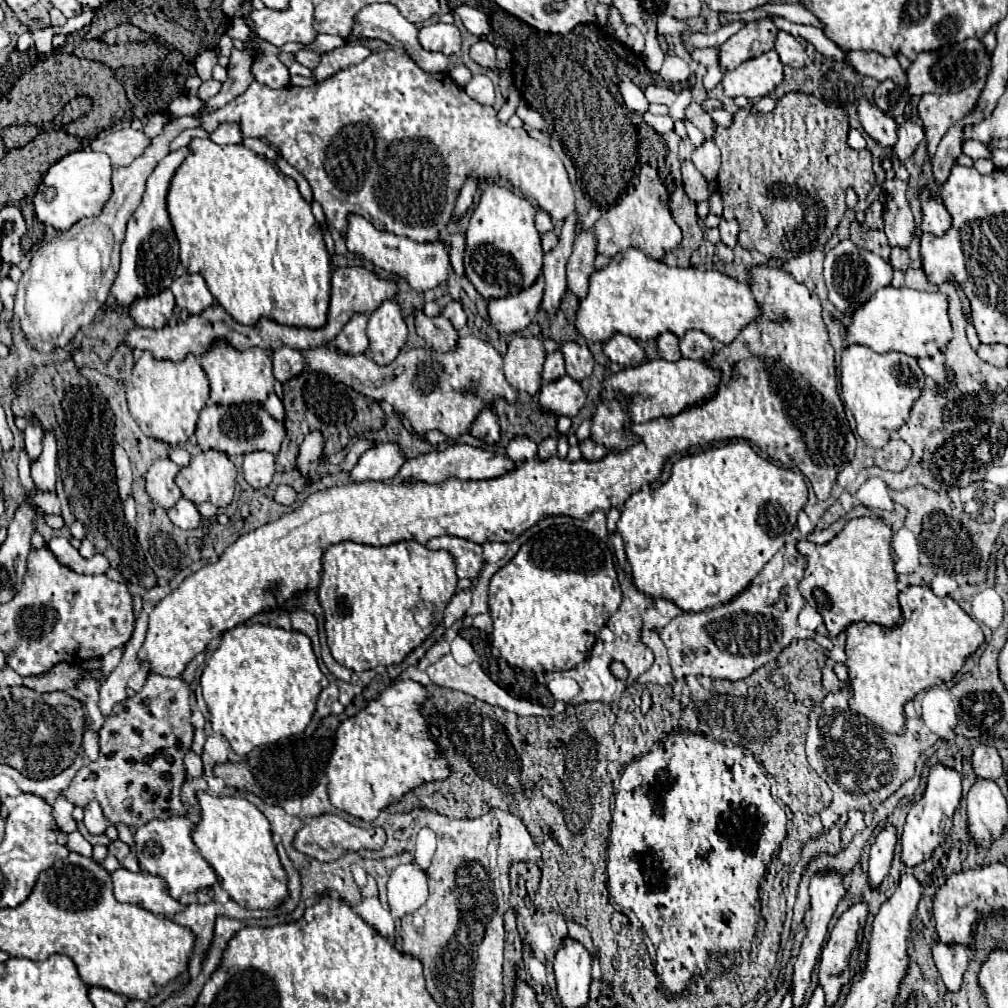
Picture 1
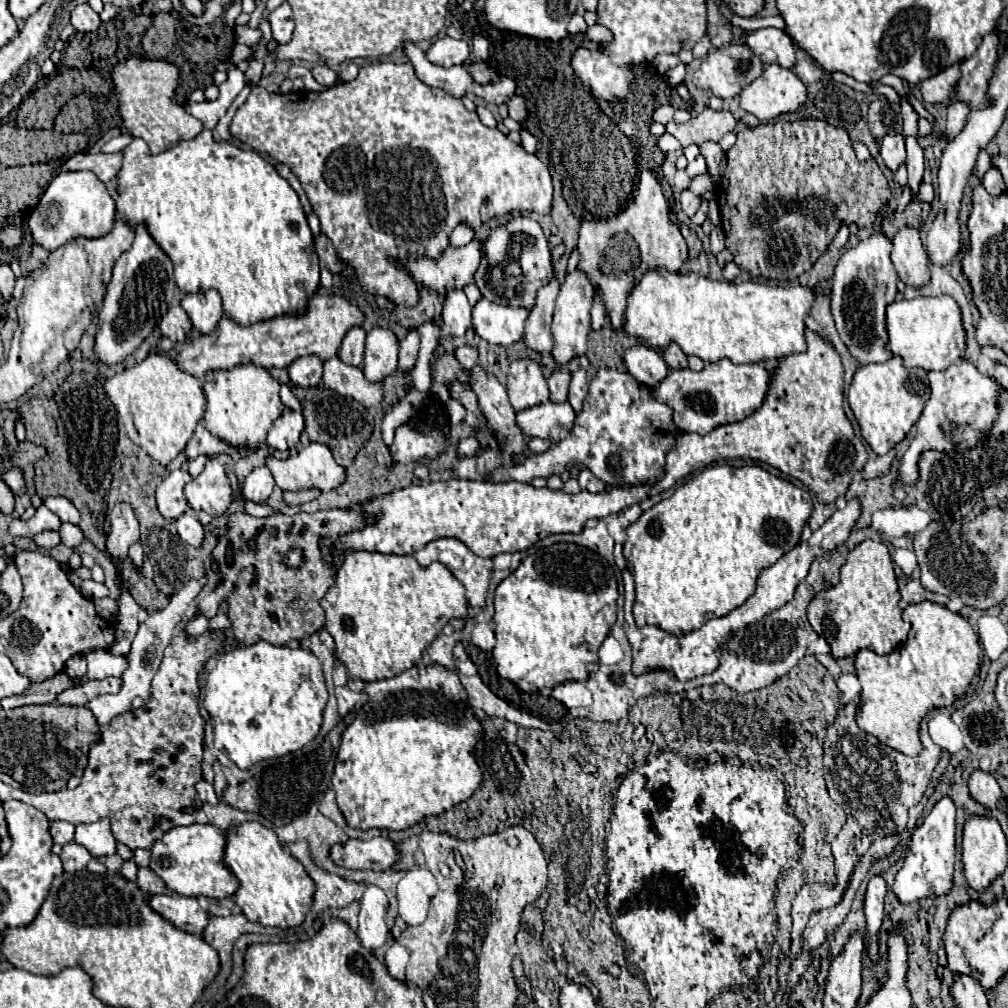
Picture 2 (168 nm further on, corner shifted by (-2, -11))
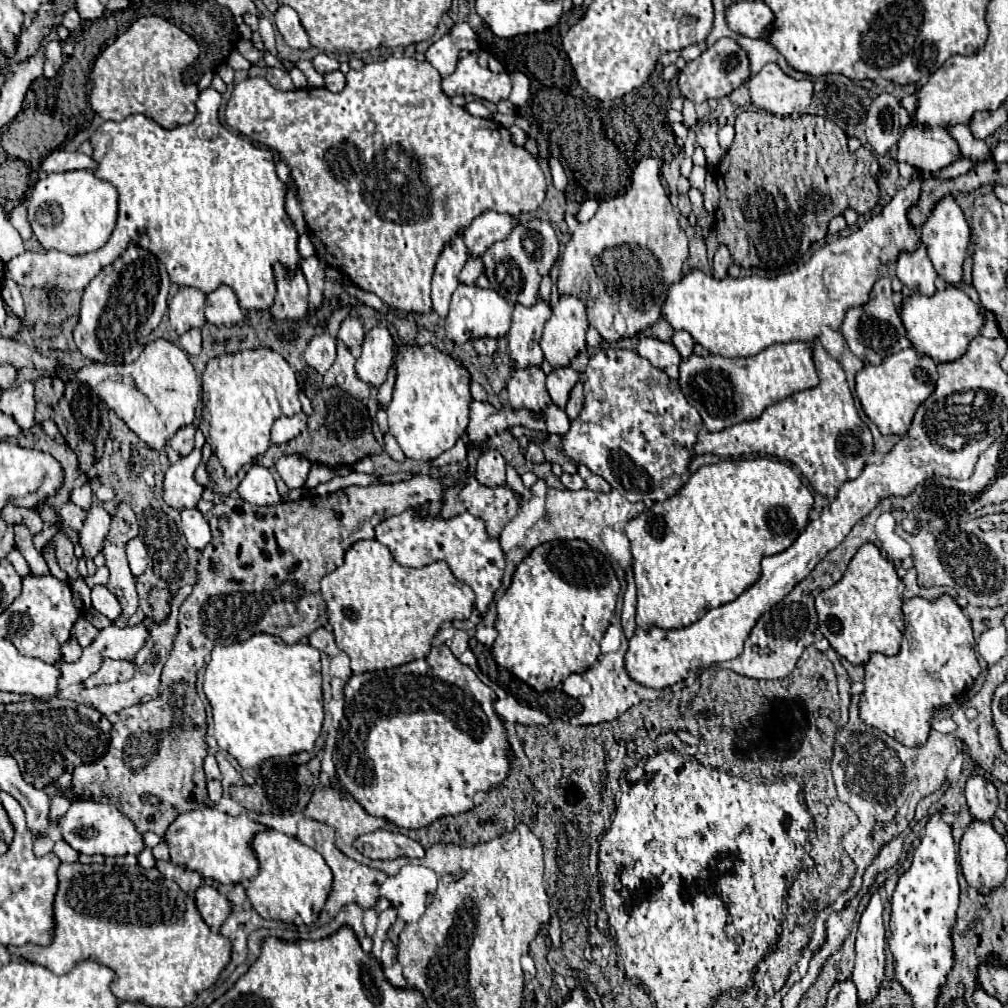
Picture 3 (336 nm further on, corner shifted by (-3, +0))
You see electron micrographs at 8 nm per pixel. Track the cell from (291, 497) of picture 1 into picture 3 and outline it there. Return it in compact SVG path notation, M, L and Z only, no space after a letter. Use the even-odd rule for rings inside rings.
M313 465L311 471L309 471L309 477L307 477L307 487L309 489L315 489L319 483L327 483L333 479L333 471L327 469L325 465Z

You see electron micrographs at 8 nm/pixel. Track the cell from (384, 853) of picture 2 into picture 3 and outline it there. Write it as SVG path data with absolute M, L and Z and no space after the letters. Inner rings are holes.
M385 829L361 835L355 841L355 847L369 859L397 859L397 857L421 859L425 855L425 849L417 841Z

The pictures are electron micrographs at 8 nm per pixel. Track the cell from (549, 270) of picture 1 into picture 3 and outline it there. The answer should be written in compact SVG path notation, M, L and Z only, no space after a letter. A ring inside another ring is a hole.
M541 299L533 307L515 305L511 331L507 335L513 369L541 367L543 351L539 347L539 341L549 317L551 317L551 307Z

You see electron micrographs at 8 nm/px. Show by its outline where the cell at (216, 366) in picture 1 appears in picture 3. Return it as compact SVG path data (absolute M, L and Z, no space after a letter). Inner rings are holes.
M269 347L245 349L233 355L209 359L203 371L203 419L209 423L209 439L227 477L263 457L269 449L269 429L279 417L301 411L295 371Z

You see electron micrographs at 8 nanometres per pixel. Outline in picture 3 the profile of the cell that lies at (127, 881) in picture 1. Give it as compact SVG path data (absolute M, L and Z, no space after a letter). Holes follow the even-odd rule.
M201 885L193 897L197 899L197 907L199 907L203 921L217 933L231 913L231 903L227 901L223 893L207 885Z

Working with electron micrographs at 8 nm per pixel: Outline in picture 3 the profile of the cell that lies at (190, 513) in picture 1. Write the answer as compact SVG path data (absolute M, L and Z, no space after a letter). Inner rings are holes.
M183 509L181 519L183 519L183 535L187 543L193 549L203 551L205 545L211 541L209 523L203 519L203 515L197 509Z

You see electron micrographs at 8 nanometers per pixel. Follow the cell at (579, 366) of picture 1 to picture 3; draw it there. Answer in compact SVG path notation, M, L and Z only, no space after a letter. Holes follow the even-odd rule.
M577 383L577 385L573 387L573 391L571 391L569 401L567 401L567 407L565 407L567 417L573 421L573 419L579 415L581 407L583 407L583 383Z

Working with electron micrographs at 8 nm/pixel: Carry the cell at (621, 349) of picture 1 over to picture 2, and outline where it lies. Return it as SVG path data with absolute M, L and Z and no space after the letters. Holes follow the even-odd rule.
M634 346L628 348L624 352L624 364L628 368L628 372L642 384L646 386L654 386L658 384L658 380L662 380L668 374L668 366L664 362L664 358L648 348L648 346Z

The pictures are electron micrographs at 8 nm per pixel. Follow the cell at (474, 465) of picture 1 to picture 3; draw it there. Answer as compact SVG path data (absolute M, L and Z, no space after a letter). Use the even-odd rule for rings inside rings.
M599 349L587 363L583 373L585 401L579 417L571 421L569 431L563 435L563 453L575 463L587 465L595 475L603 477L631 503L659 503L681 491L689 479L689 463L695 459L693 447L699 433L705 431L703 421L693 405L685 399L677 379L667 377L663 369L653 367L635 351L625 349Z

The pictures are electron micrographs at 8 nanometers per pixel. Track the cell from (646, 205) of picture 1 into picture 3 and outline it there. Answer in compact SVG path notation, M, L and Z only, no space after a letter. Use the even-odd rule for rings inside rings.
M653 157L641 159L639 165L637 165L635 171L633 171L631 187L629 187L623 195L617 195L615 199L601 201L597 213L595 213L587 223L577 221L573 215L567 215L565 219L567 219L567 225L569 225L569 235L571 235L571 239L569 239L569 243L565 245L565 251L563 251L563 255L561 255L561 267L559 267L559 277L557 277L559 295L561 295L561 297L563 297L563 295L575 295L575 297L579 297L579 299L585 303L585 307L587 307L589 325L595 327L595 329L599 331L601 339L607 341L607 343L615 343L615 341L625 339L625 337L635 337L637 333L641 333L641 331L645 331L647 327L655 325L655 323L661 319L661 307L663 307L663 303L665 303L665 299L667 299L669 287L671 287L673 283L677 283L677 281L683 277L681 269L683 269L683 261L687 259L687 235L685 235L685 231L681 229L679 219L677 219L677 215L673 213L669 193L667 193L667 189L663 187L663 181L661 181L661 161L659 161L659 159L653 159Z

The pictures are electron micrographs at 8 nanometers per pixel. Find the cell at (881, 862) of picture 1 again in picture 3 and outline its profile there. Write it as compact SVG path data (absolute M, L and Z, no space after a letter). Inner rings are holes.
M879 893L871 895L871 901L867 905L867 909L861 915L859 921L859 931L857 931L857 941L855 941L855 967L853 967L853 975L851 981L857 987L857 997L859 997L859 1005L871 1003L881 987L883 981L883 971L885 971L885 927L883 927L883 903Z

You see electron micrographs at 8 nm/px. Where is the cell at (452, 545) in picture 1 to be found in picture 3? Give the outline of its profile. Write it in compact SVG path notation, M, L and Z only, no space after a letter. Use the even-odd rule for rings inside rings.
M407 509L397 517L383 519L375 527L375 539L391 551L393 559L399 565L405 565L405 567L425 567L431 561L445 561L451 573L473 589L475 607L481 615L487 613L487 607L493 601L495 591L501 587L505 553L499 545L499 539L489 537L485 531L485 523L467 511L461 515L443 519L439 513L417 517L415 509Z

